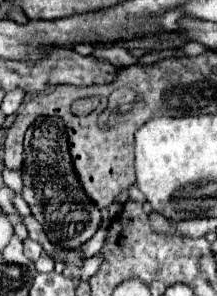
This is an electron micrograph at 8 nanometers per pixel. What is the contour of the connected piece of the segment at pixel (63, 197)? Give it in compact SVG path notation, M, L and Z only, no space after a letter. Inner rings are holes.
M37 118L25 132L25 162L21 168L23 190L21 196L29 204L33 216L43 224L49 240L59 248L75 248L87 242L101 224L99 206L85 194L75 172L69 138L63 118Z

